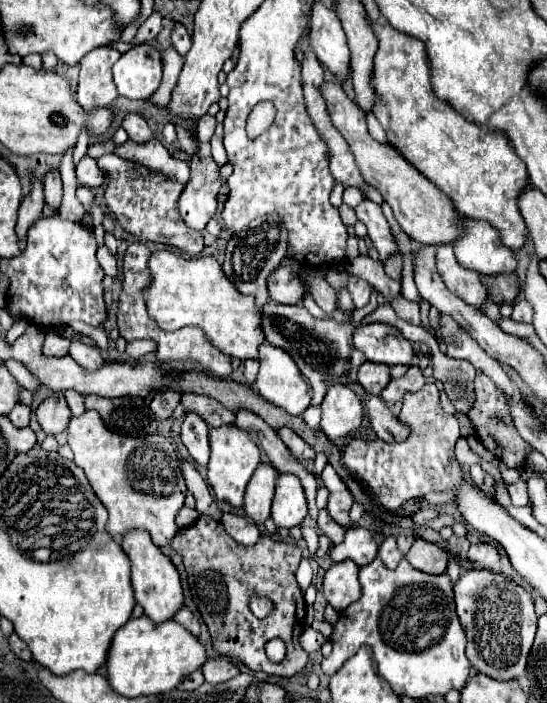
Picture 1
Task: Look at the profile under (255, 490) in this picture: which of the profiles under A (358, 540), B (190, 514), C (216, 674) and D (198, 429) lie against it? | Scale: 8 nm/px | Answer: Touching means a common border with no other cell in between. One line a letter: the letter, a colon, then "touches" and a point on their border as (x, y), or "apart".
A: apart
B: apart
C: apart
D: apart

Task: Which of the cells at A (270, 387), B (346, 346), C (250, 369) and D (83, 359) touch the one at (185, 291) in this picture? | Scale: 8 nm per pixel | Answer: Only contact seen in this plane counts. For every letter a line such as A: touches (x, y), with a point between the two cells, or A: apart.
A: touches (259, 350)
B: touches (262, 326)
C: touches (252, 359)
D: apart

